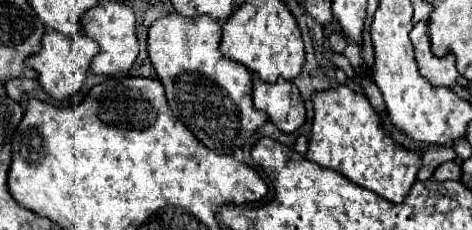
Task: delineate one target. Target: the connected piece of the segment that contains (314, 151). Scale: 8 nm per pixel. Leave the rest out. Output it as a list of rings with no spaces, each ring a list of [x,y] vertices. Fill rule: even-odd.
[[[348,86],[316,92],[312,96],[312,102],[314,124],[306,158],[318,166],[340,172],[350,182],[372,190],[388,202],[404,202],[408,190],[416,182],[416,174],[422,164],[420,154],[396,146],[394,140],[382,132],[380,120],[376,118],[378,114],[368,98],[360,92],[350,90]]]

